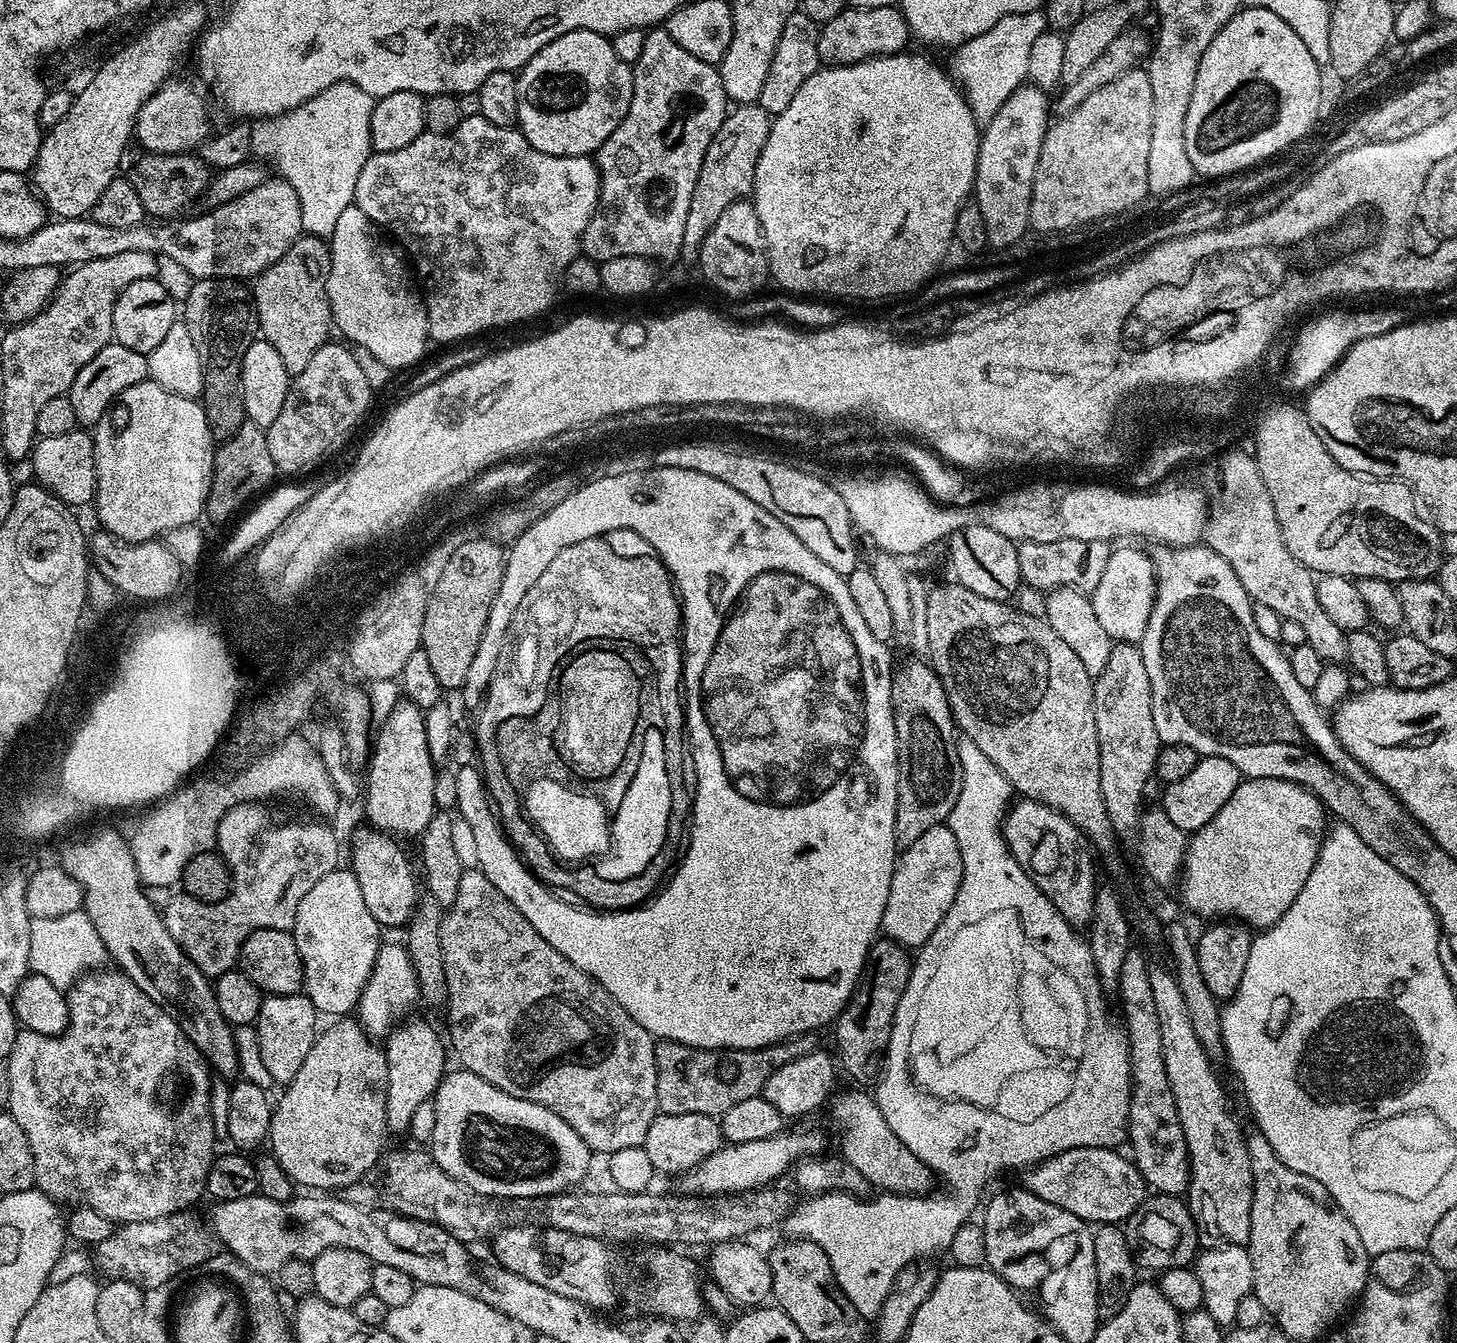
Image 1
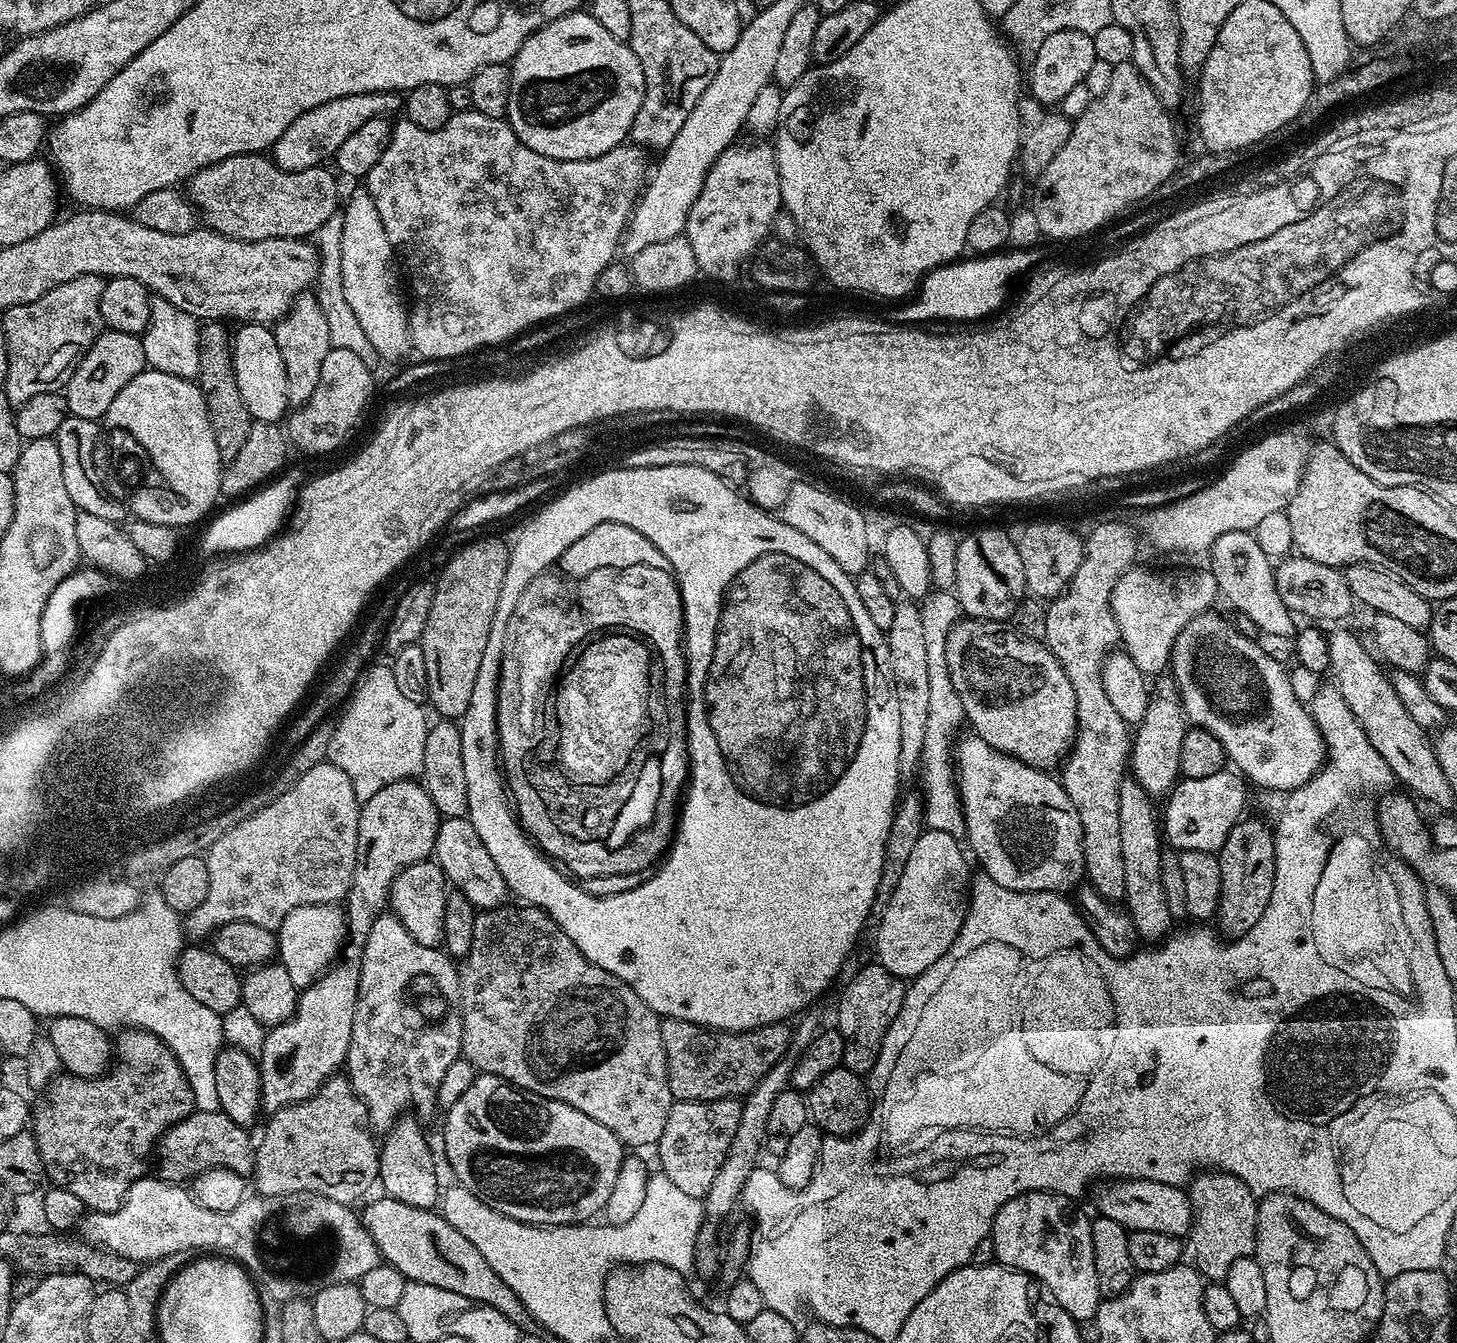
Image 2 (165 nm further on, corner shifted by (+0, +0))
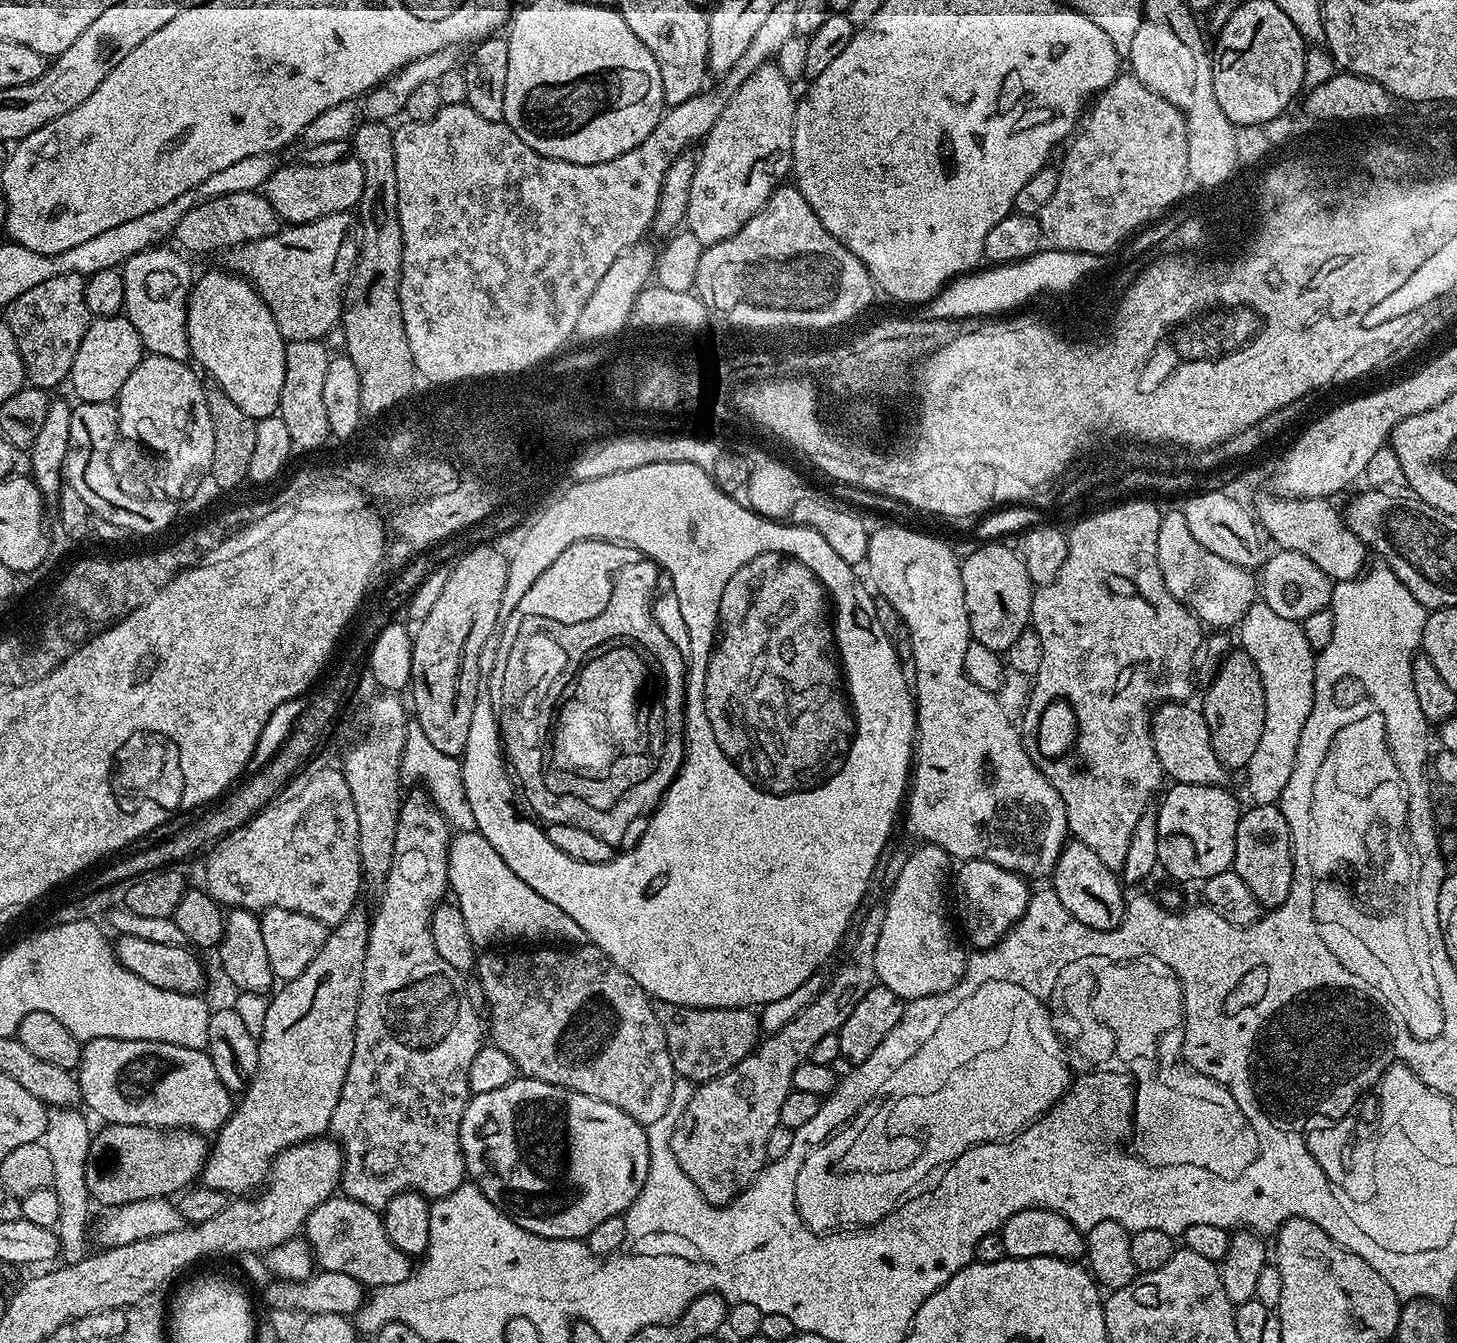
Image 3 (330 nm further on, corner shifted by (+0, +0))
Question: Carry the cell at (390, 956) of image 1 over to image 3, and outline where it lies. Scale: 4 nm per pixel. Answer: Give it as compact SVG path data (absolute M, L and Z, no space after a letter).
M423 791L416 792L413 796L405 795L400 805L400 817L398 818L398 826L394 834L394 854L395 858L392 859L390 866L390 874L386 874L382 891L384 894L380 898L380 906L376 912L371 915L370 927L368 929L368 945L366 946L366 966L362 970L362 994L358 1002L358 1014L356 1015L356 1029L354 1030L354 1054L350 1058L350 1066L346 1070L346 1082L342 1086L342 1094L338 1098L338 1106L334 1106L334 1114L332 1115L332 1123L330 1125L330 1132L333 1137L338 1141L343 1154L344 1154L344 1173L340 1175L340 1188L343 1195L349 1196L351 1200L362 1202L371 1208L382 1210L390 1202L390 1198L394 1198L403 1192L418 1192L422 1196L427 1196L432 1200L441 1200L442 1197L450 1195L454 1190L458 1190L460 1184L465 1183L466 1173L464 1171L464 1155L462 1154L462 1146L460 1145L460 1127L462 1126L462 1114L466 1110L470 1099L468 1091L468 1075L470 1074L470 1062L474 1062L474 1054L478 1054L478 1050L482 1047L486 1040L486 1028L482 1023L481 1013L474 1006L470 1006L470 998L464 989L465 977L458 970L454 970L454 966L450 966L450 962L446 962L446 958L442 958L442 954L438 954L437 948L434 946L434 936L430 934L430 918L432 911L435 910L436 905L445 899L446 893L449 891L448 887L448 847L452 841L454 832L450 827L448 820L440 812L440 809L434 805L433 801L429 799Z

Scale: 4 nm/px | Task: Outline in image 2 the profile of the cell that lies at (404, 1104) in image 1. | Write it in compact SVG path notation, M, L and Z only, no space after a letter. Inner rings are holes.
M405 1114L383 1133L379 1145L380 1175L379 1187L383 1195L394 1198L398 1202L406 1202L406 1206L435 1209L438 1197L442 1192L442 1183L436 1177L436 1160L432 1157L432 1148L420 1129L421 1121L415 1115ZM384 1140L384 1144L383 1144Z

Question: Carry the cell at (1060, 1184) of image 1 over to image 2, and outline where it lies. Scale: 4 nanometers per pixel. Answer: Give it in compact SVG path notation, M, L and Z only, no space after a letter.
M1105 1179L1097 1183L1096 1212L1106 1218L1114 1218L1129 1232L1154 1230L1157 1234L1187 1237L1192 1230L1192 1197L1181 1185L1163 1184L1153 1180Z

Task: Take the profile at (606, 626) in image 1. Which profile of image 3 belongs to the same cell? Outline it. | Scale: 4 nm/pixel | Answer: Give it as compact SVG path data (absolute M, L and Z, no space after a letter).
M642 559L637 565L630 565L623 574L617 575L613 583L613 593L609 604L597 617L589 621L563 624L550 621L544 617L525 619L518 636L511 647L510 658L507 659L506 676L503 679L502 702L498 707L500 721L500 739L507 763L518 781L518 788L524 791L528 804L537 812L545 825L569 824L572 828L581 828L584 832L600 832L608 828L608 840L616 844L628 832L628 827L640 815L651 813L664 799L676 774L684 763L686 747L686 656L678 651L670 638L666 636L652 617L652 602L659 586L661 569L656 561Z

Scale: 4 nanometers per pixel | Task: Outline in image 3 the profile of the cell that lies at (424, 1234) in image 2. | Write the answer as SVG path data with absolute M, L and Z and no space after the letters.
M334 1194L329 1200L322 1202L308 1216L302 1232L312 1248L315 1263L323 1271L350 1274L350 1278L358 1278L360 1284L376 1288L394 1286L394 1282L406 1282L406 1278L413 1274L413 1261L390 1240L384 1229L381 1213L362 1202L351 1200L349 1196Z

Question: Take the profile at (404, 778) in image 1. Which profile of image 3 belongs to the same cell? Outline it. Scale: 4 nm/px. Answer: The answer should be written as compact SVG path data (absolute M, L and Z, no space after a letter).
M363 906L352 908L350 914L329 931L322 942L322 950L314 954L310 966L306 966L298 978L281 983L280 989L275 989L276 997L272 996L268 1001L266 1022L258 1039L258 1070L248 1089L239 1097L228 1121L215 1133L208 1160L204 1163L203 1187L229 1194L251 1193L248 1192L251 1188L259 1189L267 1181L278 1153L305 1140L323 1137L329 1131L334 1106L338 1106L338 1098L346 1082L346 1070L354 1054L354 1030L362 994L369 927L369 910Z

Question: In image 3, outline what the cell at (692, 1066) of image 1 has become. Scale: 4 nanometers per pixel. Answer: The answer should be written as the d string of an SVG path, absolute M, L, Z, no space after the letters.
M672 998L657 999L654 1007L658 1026L662 1026L666 1034L670 1062L677 1077L691 1080L696 1086L708 1080L717 1080L738 1066L738 1062L750 1055L762 1039L760 1017L751 1008L701 1008L695 1004L678 1006Z

